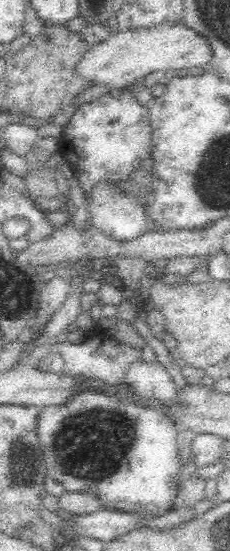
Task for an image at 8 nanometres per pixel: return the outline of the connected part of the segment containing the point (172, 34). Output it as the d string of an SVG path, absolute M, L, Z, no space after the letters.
M163 21L153 26L114 33L108 41L93 47L93 51L82 57L79 74L95 85L124 89L129 83L154 72L165 78L175 70L201 71L209 66L214 54L214 47L199 31L191 29L183 21Z

